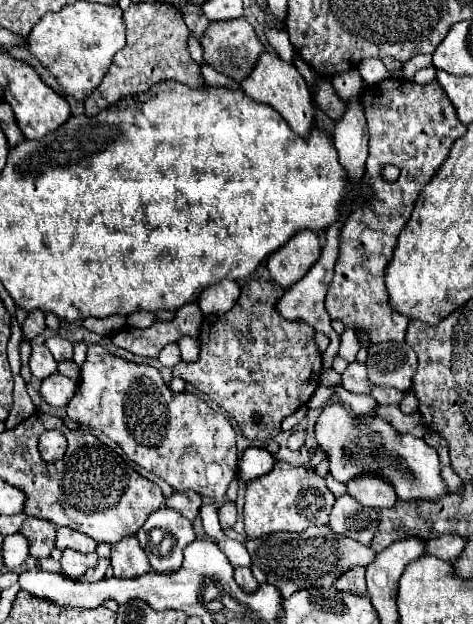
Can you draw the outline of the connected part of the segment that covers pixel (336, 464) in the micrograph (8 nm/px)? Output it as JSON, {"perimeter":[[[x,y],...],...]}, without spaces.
{"perimeter":[[[327,404],[315,422],[315,438],[319,450],[325,452],[329,474],[337,482],[349,482],[355,476],[379,474],[397,492],[399,500],[439,500],[449,494],[441,478],[439,454],[423,438],[411,438],[399,432],[361,432],[353,430],[353,414],[343,404]]]}

